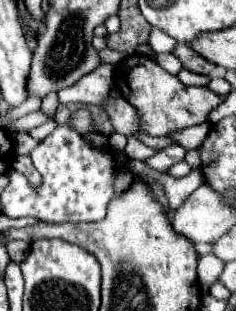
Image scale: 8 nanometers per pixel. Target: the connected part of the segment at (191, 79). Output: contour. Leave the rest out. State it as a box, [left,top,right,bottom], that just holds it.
[177,69,211,85]

